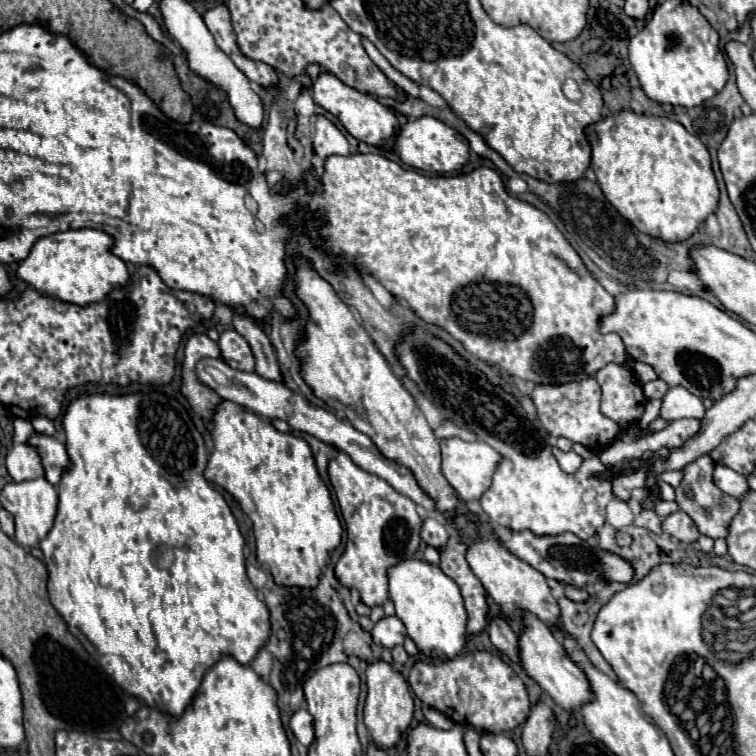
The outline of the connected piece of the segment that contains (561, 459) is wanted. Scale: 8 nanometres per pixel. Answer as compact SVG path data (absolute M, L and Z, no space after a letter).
M553 446L553 456L557 458L557 462L559 462L561 470L563 470L563 472L567 472L567 474L577 472L577 470L579 470L579 466L583 464L583 458L581 458L579 454L575 454L573 450L569 450L569 452L561 452L559 448L555 448L555 446Z

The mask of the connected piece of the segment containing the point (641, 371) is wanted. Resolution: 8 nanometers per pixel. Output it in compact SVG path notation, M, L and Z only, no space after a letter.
M635 362L635 364L633 364L633 370L635 370L635 374L637 374L639 380L645 380L645 382L649 382L649 380L657 380L655 370L653 370L651 366L643 364L643 362Z

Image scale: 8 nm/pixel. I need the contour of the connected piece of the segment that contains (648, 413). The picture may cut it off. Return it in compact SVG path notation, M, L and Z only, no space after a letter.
M649 400L647 406L645 406L643 418L641 418L639 424L635 424L635 426L637 426L637 428L649 428L649 424L659 416L659 406L661 406L661 400Z

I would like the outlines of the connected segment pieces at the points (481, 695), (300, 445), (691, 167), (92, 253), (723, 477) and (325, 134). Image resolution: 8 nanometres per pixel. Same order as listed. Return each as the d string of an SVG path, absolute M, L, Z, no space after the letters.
M467 652L457 660L441 664L425 664L417 660L409 674L409 686L421 702L437 708L453 722L471 724L493 734L507 732L523 724L531 708L523 680L501 656L491 652Z
M223 400L213 410L211 438L215 446L205 468L205 478L225 488L239 502L241 510L251 518L253 534L257 540L257 560L271 570L273 580L281 586L315 588L321 570L329 560L329 554L341 542L343 530L331 494L317 472L309 444L303 438L293 436L291 432L275 430L255 412L229 400Z
M621 110L585 128L591 144L591 168L605 198L637 230L677 242L689 238L715 212L719 188L711 170L711 158L683 124L665 116L645 116L633 110Z
M79 228L57 232L35 242L31 254L19 264L17 276L35 290L51 294L63 302L87 306L101 302L111 290L123 288L129 282L127 264L113 252L113 238L95 228Z
M717 466L715 468L715 484L729 496L733 498L741 498L745 496L745 492L749 492L749 484L747 484L747 478L739 472L733 472L731 468L725 468L725 466Z
M325 116L315 118L315 136L313 136L313 148L315 152L325 160L329 154L351 154L349 142L343 136L343 132Z

